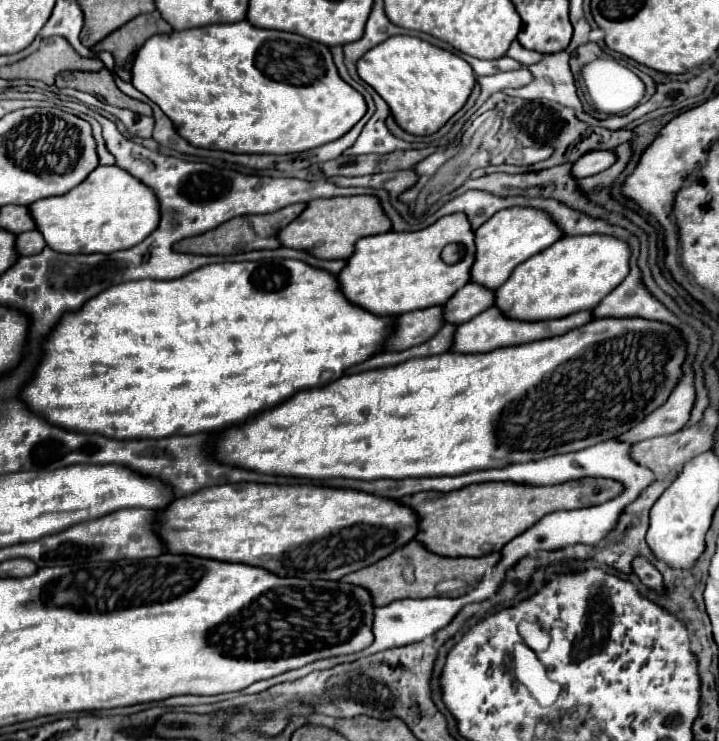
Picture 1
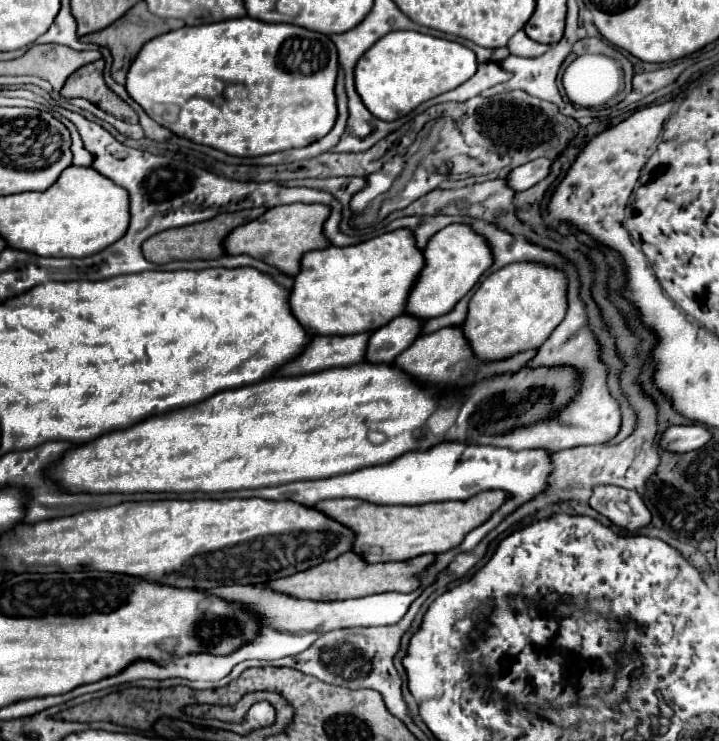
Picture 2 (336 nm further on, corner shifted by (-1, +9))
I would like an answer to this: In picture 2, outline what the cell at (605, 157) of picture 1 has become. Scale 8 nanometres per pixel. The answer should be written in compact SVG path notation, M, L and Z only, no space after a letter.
M539 157L535 161L529 161L521 167L515 167L509 175L507 175L507 183L515 189L515 191L525 191L533 185L537 185L541 179L545 179L551 171L553 161L547 157Z

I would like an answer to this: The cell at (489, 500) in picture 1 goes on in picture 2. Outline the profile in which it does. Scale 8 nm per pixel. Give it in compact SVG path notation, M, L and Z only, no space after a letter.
M495 489L479 493L467 501L445 501L445 503L425 503L425 505L375 505L361 499L329 499L315 507L327 511L329 517L351 525L359 533L355 541L355 551L363 553L365 561L405 561L425 553L445 553L465 539L469 531L483 525L511 495L507 491Z

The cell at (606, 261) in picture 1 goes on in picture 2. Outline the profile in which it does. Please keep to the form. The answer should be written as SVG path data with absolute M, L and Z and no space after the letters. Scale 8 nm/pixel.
M519 261L493 271L473 293L463 331L471 347L481 357L499 359L519 353L519 349L537 349L567 313L567 275L563 269L545 263Z

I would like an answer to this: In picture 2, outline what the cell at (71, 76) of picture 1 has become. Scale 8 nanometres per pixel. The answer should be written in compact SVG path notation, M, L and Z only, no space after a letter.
M103 59L81 67L67 79L67 83L61 89L61 95L63 97L85 97L91 103L105 109L107 113L129 123L137 123L139 121L137 113L105 85L103 67L105 67Z

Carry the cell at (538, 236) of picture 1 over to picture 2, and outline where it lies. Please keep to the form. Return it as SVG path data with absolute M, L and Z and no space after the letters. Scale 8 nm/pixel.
M453 223L427 243L425 267L419 275L419 281L411 289L411 297L405 313L419 313L419 317L439 317L449 313L459 299L463 299L479 281L479 277L493 265L493 251L485 235L477 233L471 225Z

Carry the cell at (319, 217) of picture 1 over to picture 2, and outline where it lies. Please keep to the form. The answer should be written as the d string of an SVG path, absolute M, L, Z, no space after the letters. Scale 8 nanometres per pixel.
M291 203L291 205L273 207L263 217L235 229L235 233L231 233L231 237L227 237L227 241L223 245L229 255L247 253L247 255L261 259L269 265L275 265L281 271L285 271L287 275L295 277L301 269L301 257L307 251L323 249L323 247L331 245L323 233L323 223L327 221L329 215L331 215L331 207L327 207L327 205Z

